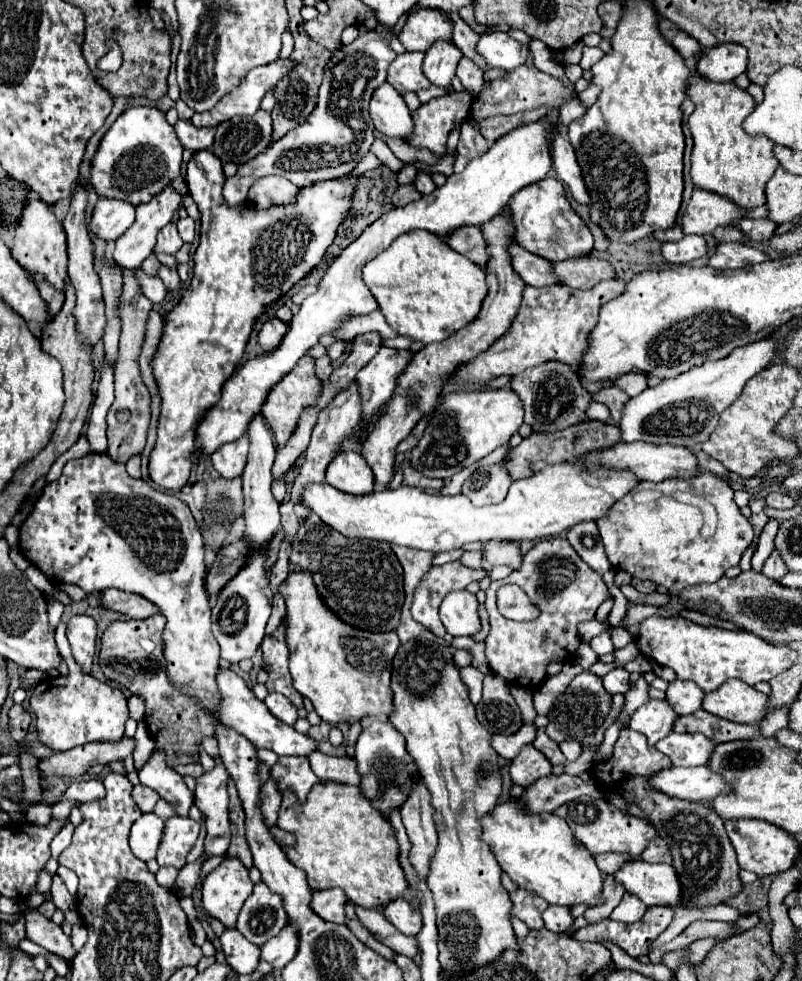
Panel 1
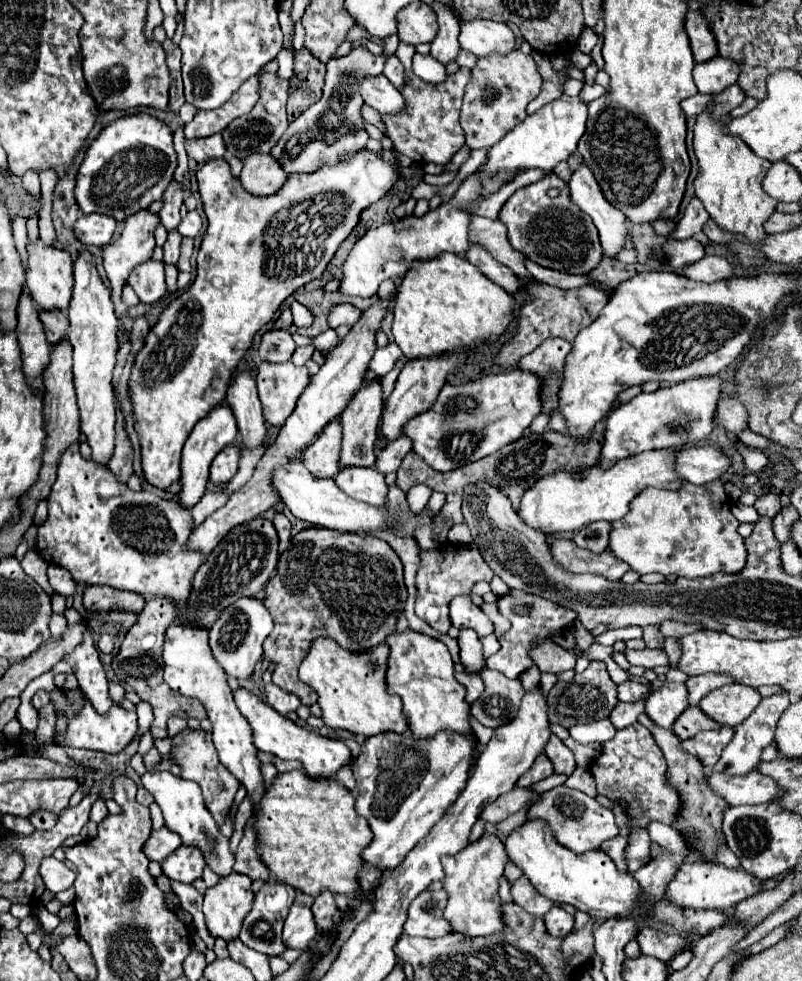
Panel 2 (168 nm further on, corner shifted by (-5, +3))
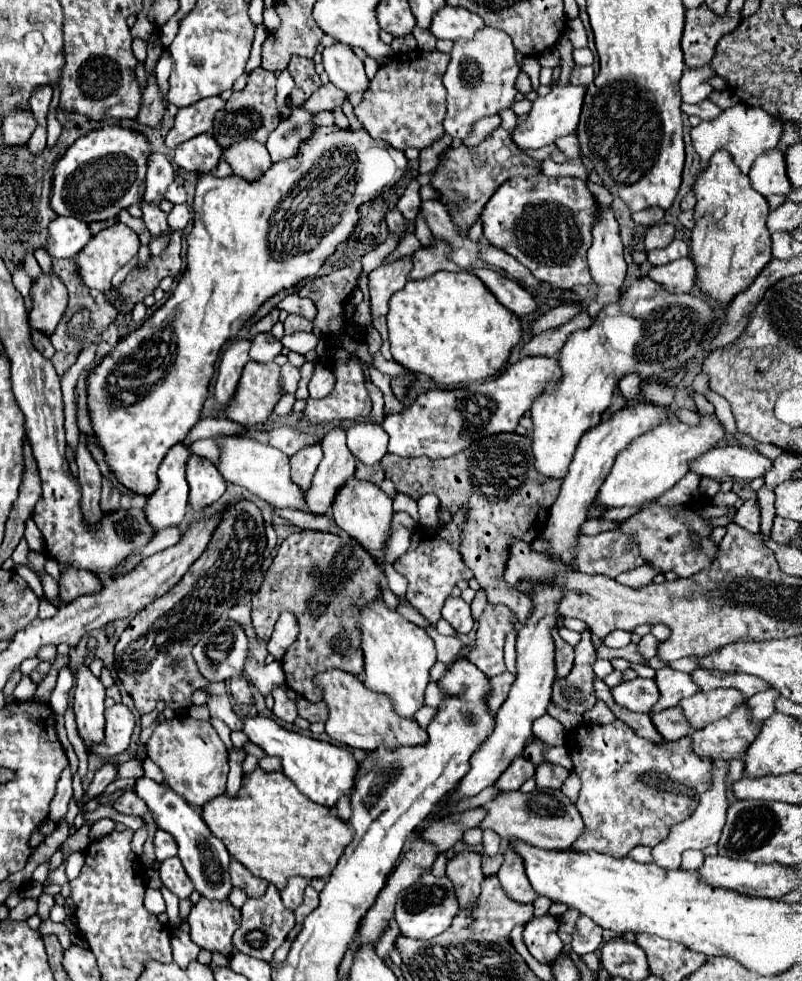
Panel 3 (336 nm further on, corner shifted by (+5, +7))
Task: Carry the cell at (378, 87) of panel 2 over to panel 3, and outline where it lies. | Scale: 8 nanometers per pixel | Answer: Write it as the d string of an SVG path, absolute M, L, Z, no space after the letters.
M335 43L323 49L323 67L329 81L345 93L365 93L369 89L369 79L365 77L363 61L353 53L349 45Z

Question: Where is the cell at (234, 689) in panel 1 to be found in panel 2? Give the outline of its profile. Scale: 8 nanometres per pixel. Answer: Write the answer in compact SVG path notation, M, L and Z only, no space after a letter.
M237 687L233 691L233 697L235 697L235 703L237 703L239 711L247 717L247 721L251 725L253 743L259 751L273 753L279 759L299 759L307 767L305 773L309 777L333 777L335 771L351 759L351 751L347 749L347 745L343 741L321 737L313 731L307 731L305 727L293 723L291 719L279 715L275 709L271 709L265 701L255 697L251 691L247 691L243 687Z

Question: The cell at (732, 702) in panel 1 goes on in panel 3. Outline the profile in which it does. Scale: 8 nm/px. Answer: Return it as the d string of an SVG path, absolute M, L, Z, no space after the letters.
M715 689L715 691L699 691L693 697L687 697L679 703L683 715L691 729L699 731L709 723L727 717L735 705L743 703L743 695L737 689Z

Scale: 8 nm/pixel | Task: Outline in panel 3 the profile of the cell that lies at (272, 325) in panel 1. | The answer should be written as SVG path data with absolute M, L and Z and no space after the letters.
M259 333L253 337L249 357L259 363L271 363L281 353L281 341L273 333Z

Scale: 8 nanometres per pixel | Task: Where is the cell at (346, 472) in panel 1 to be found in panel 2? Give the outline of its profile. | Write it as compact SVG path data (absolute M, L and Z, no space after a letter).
M375 467L341 469L335 477L335 483L343 493L347 493L357 501L365 501L375 507L381 507L385 503L385 497L387 497L385 475L377 473Z

